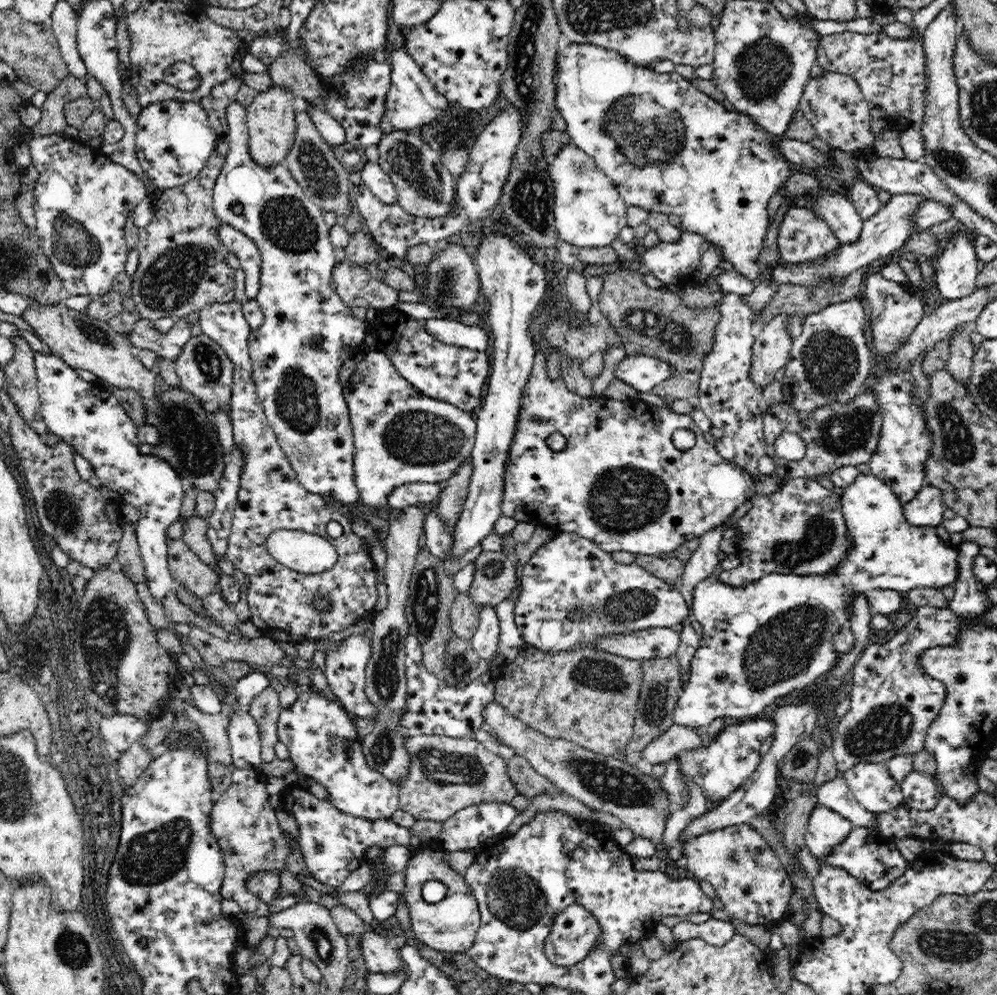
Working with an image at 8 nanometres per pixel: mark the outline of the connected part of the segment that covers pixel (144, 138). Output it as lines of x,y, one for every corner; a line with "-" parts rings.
166,100
152,103
141,109
137,119
137,159
158,190
190,182
204,168
218,142
207,113
198,102

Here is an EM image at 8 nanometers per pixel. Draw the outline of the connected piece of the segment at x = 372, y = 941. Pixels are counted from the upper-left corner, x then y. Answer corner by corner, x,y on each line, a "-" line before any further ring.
374,932
362,934
361,951
370,972
390,974
390,972
402,972
398,950
391,946
386,938

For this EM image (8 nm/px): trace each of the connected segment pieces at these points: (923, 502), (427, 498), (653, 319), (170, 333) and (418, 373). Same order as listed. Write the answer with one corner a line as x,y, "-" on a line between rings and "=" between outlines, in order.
926,485
913,500
902,506
903,515
914,526
937,527
942,522
945,509
943,493
=
438,483
404,484
390,494
388,508
391,511
401,512
406,507
420,506
428,510
438,503
440,492
442,492
442,484
=
604,284
604,291
598,297
598,306
602,314
608,318
621,338
622,346
628,346
635,354
658,358
673,368
673,375
657,384
652,394
670,396
674,399
694,400
699,388
699,375
704,358
714,344
714,330
720,322
720,311
716,306
705,309
692,309
680,301
680,297
663,288
652,289
644,284
=
185,317
177,319
173,327
163,333
154,328
153,321
138,318
126,337
135,350
152,350
157,356
169,358
174,362
181,355
192,333
=
398,307
377,310
378,318
372,323
376,334
376,349
386,353
396,370
422,394
448,402
460,410
472,413
480,408
482,386
490,376
490,360
484,352
450,346
425,331
420,319
410,318

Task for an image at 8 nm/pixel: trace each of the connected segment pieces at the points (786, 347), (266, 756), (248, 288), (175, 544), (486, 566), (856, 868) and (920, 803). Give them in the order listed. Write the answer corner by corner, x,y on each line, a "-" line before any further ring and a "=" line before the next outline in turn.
777,314
755,337
752,345
750,379
762,390
789,359
793,340
788,333
788,315
=
270,685
246,708
250,715
258,723
258,733
260,733
261,760
272,762
276,760
274,746
278,742
276,722
278,722
282,708
279,703
279,692
=
230,225
218,226
219,238
224,246
239,258
245,272
245,296
254,299
260,288
261,254
256,244
242,231
=
167,536
168,565
176,585
185,586
198,597
218,592
220,574
215,566
206,565
182,539
=
484,552
474,562
476,570
467,594
479,608
498,606
505,598
518,592
516,564
504,552
=
856,826
821,863
846,869
854,878
857,878
873,891
885,889
889,884
892,884
899,876
904,874
909,865
909,862
904,859
902,853
896,847
896,843
885,840
876,829
=
916,771
907,774
900,782
904,804
916,810
932,810
943,795
935,775

